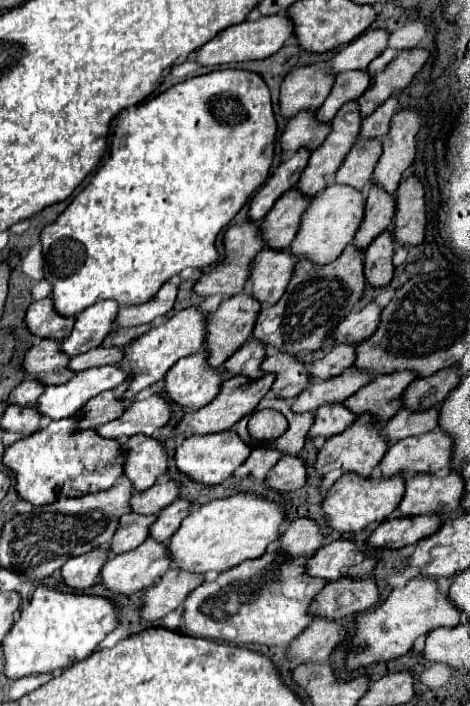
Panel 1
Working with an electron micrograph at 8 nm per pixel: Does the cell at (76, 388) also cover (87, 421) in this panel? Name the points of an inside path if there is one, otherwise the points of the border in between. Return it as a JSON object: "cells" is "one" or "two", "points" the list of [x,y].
{"cells":"two","points":[[81,413],[83,405],[86,405],[91,399],[98,397],[99,393],[107,392],[109,389],[114,389],[115,387],[122,385],[129,377]]}

